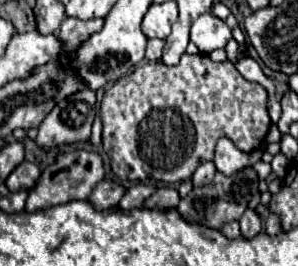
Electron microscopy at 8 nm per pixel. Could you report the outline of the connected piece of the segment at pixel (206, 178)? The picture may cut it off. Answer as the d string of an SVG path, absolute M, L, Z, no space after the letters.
M205 161L197 167L197 171L193 173L191 181L193 181L193 187L201 187L201 185L207 185L213 181L213 175L215 175L215 165L211 161Z

